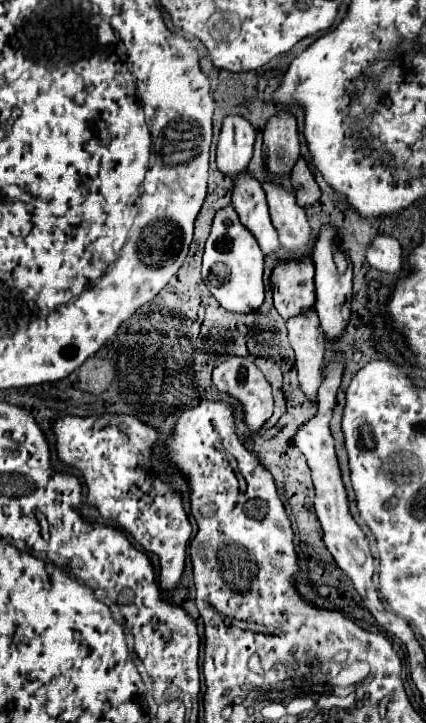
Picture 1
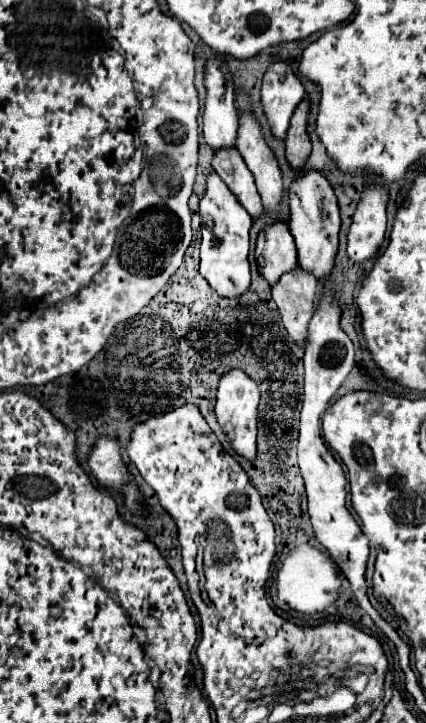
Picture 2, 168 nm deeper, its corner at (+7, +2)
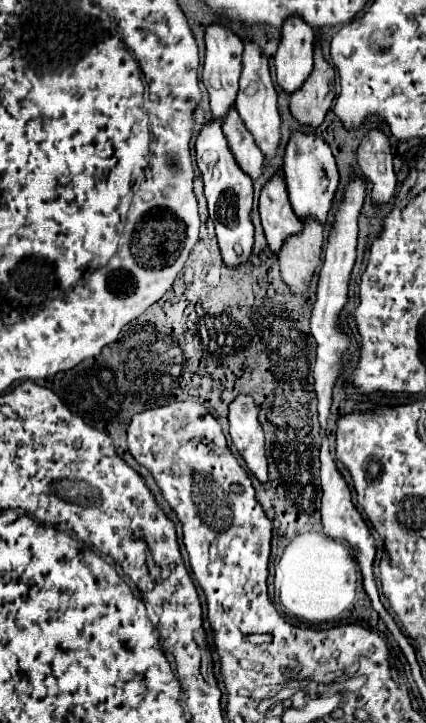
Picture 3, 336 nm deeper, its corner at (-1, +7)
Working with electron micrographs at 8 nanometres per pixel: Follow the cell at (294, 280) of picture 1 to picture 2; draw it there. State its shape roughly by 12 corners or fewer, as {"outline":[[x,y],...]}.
{"outline":[[286,222],[268,224],[258,234],[256,258],[274,286],[296,268],[294,238]]}

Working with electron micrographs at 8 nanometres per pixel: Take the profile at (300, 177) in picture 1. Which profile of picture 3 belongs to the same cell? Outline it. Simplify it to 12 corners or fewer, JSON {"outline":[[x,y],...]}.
{"outline":[[314,49],[314,71],[290,97],[300,125],[320,127],[334,97],[336,71]]}

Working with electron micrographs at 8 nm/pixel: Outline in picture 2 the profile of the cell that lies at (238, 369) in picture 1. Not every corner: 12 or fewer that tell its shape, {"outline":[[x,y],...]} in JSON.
{"outline":[[220,378],[216,418],[232,450],[254,462],[258,384]]}

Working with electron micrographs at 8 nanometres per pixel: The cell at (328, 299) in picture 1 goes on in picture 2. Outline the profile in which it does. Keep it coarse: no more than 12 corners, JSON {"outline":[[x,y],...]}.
{"outline":[[320,170],[288,190],[298,262],[318,280],[334,266],[338,202]]}

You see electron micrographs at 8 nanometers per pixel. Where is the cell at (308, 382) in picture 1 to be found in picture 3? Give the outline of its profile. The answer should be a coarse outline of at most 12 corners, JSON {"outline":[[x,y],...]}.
{"outline":[[304,221],[284,243],[280,273],[294,297],[308,293],[320,263],[322,225]]}

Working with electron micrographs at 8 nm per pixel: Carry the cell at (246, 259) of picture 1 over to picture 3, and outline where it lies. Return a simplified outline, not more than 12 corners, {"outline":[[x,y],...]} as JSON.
{"outline":[[210,121],[196,163],[226,267],[252,255],[252,179]]}

